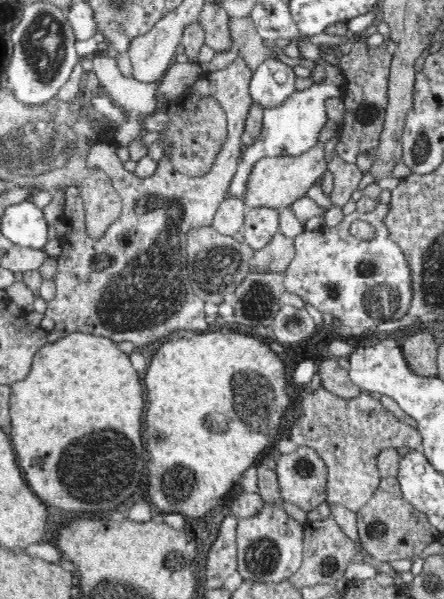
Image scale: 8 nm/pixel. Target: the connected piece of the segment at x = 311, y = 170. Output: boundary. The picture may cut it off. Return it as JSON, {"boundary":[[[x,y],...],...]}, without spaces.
{"boundary":[[[328,120],[328,130],[324,130],[324,142],[318,142],[309,152],[301,156],[266,157],[260,158],[249,168],[248,182],[245,186],[243,203],[247,209],[253,207],[290,208],[298,198],[304,198],[308,190],[317,182],[318,178],[327,175],[327,159],[325,146],[332,138],[336,138],[338,124]]]}

